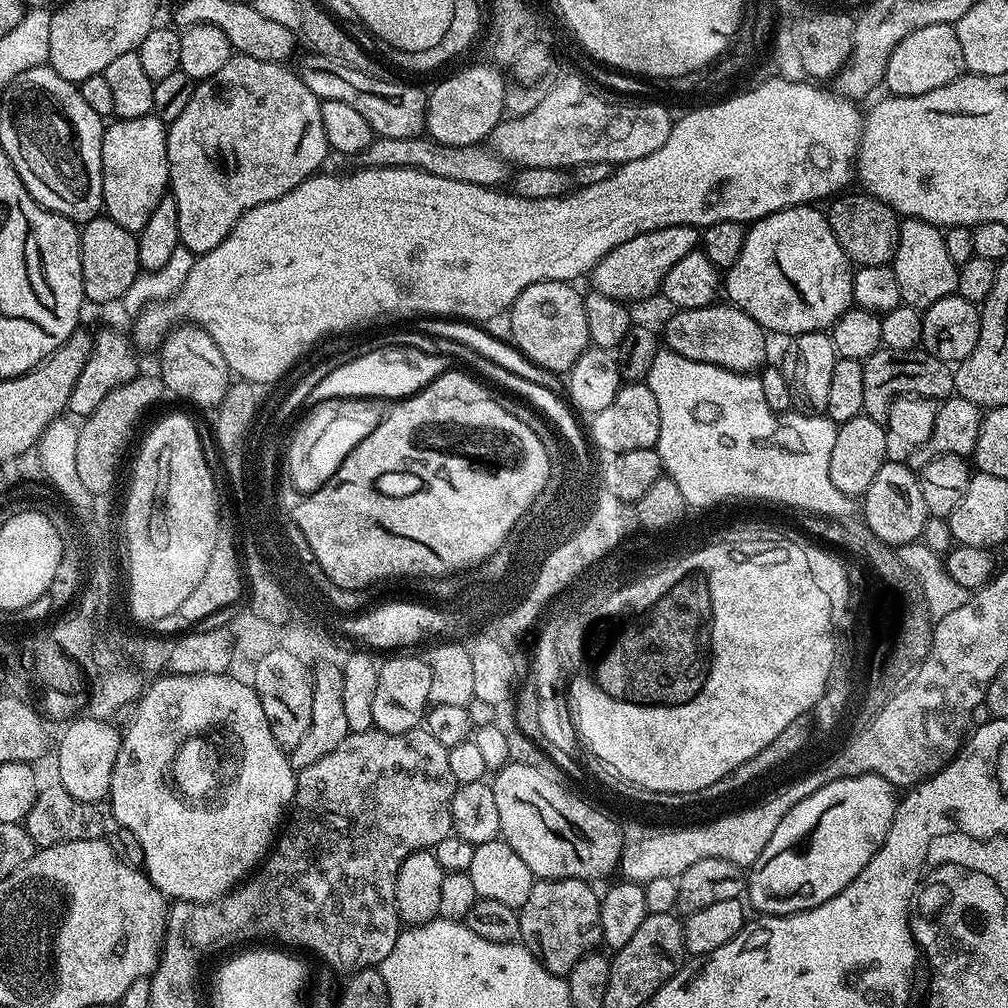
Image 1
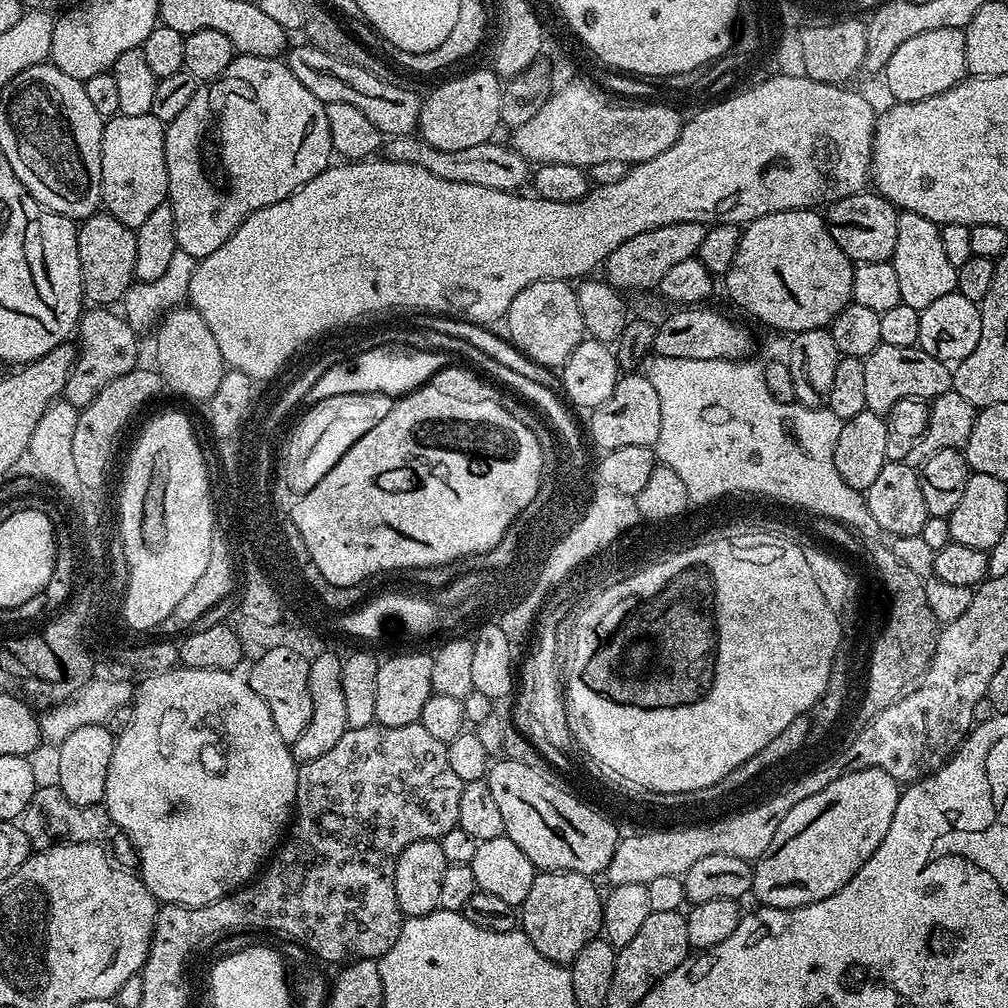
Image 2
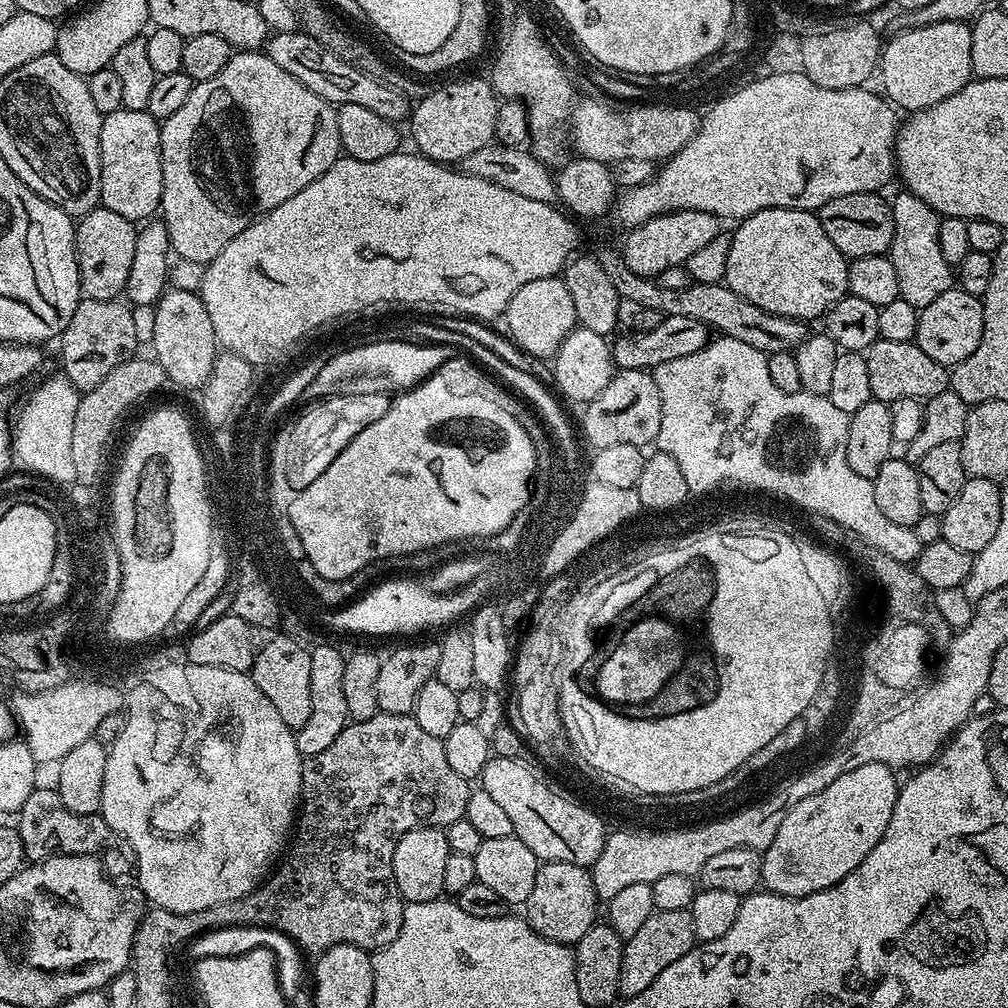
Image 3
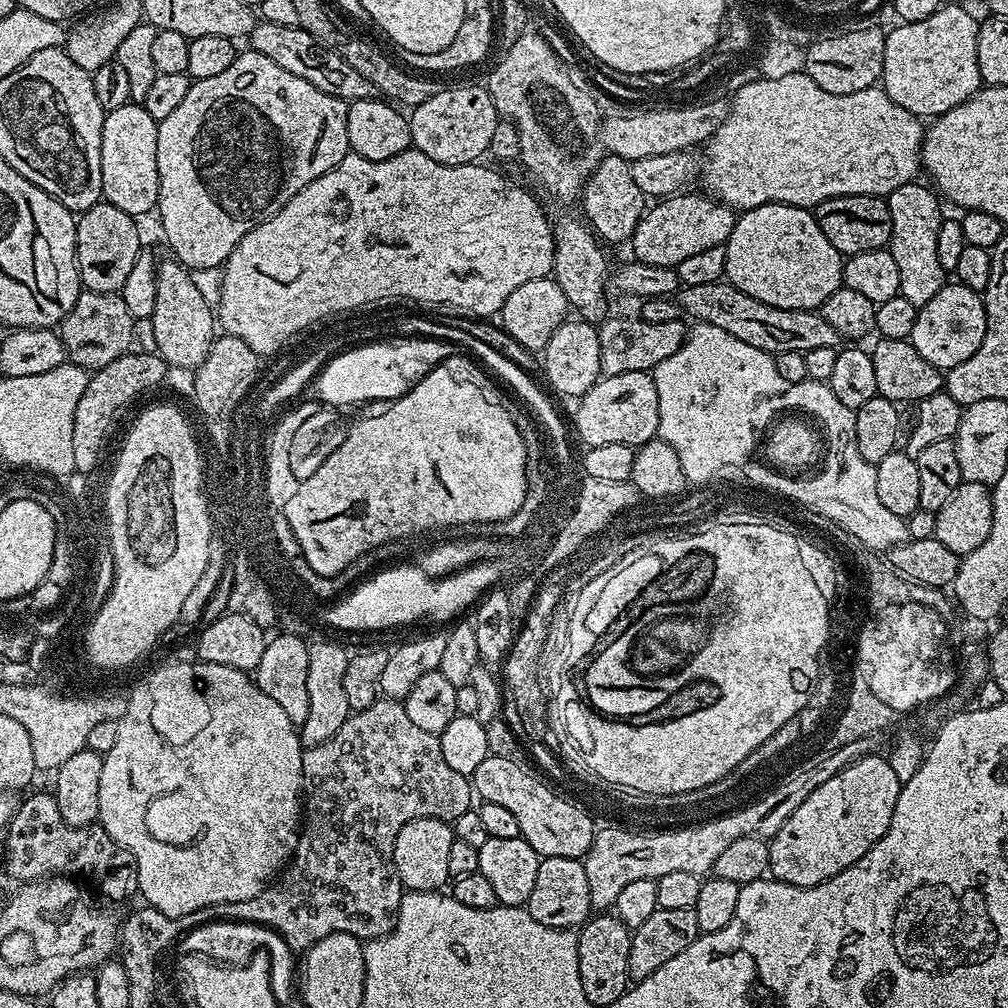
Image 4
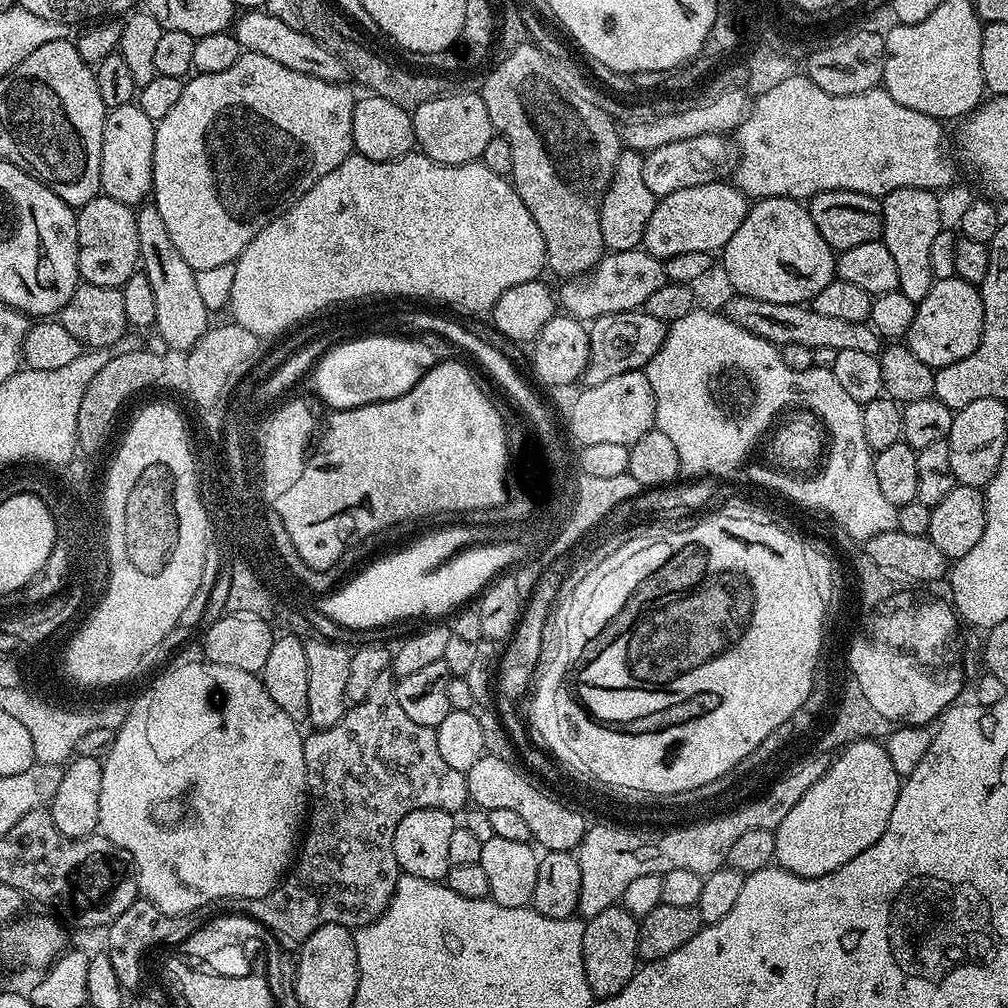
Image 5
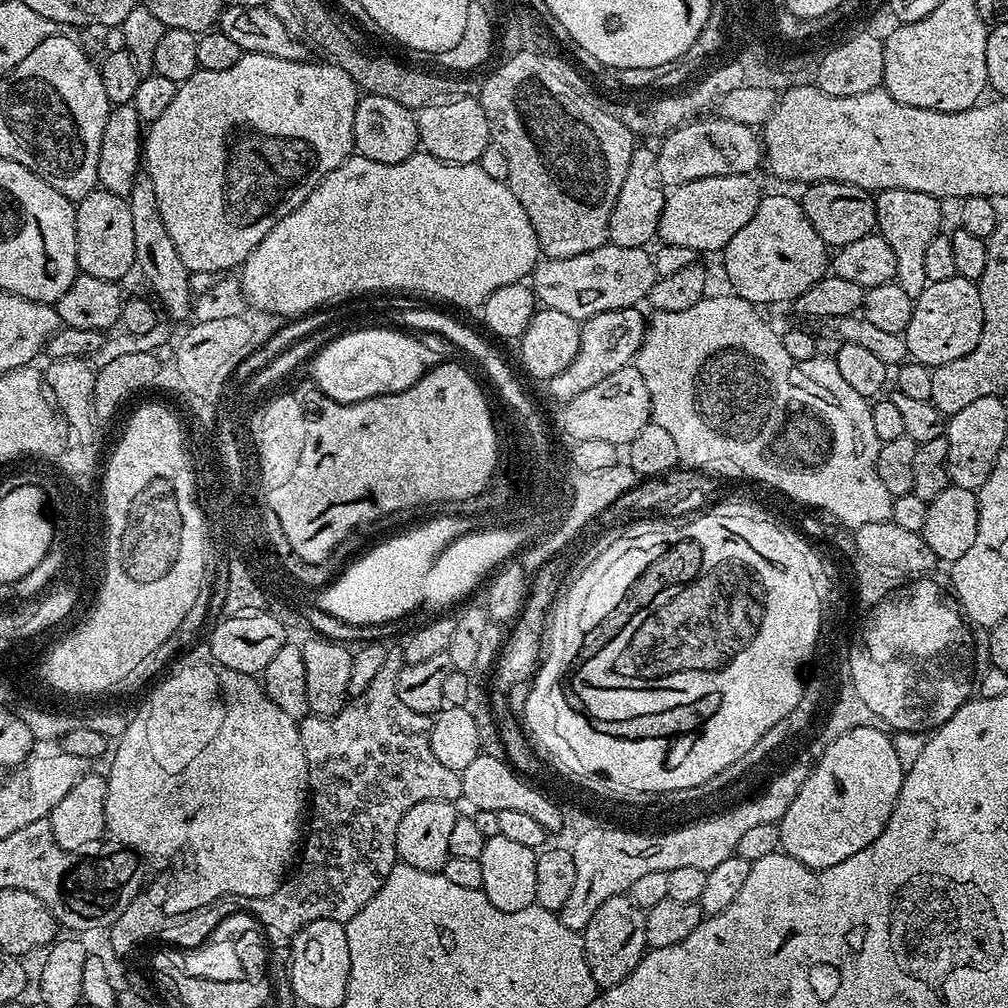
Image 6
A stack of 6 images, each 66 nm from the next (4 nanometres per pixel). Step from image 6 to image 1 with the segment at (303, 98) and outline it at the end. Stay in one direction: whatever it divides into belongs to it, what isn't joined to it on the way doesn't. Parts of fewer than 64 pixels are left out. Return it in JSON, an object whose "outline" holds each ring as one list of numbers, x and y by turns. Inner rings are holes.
{"outline":[[239,54,233,55,232,59,226,62,226,66,222,66,222,70,218,70,218,74,214,74,209,80,197,83,194,98,190,98,186,110,182,110,182,114,178,114,178,118,174,118,174,122,167,125,168,182,174,202,178,202,178,234,183,247,189,248,193,254,203,254,214,250,214,246,218,246,218,242,222,242,230,234,230,230,239,222,242,214,254,210,254,206,262,206,262,202,282,198,282,194,294,190,294,186,298,186,309,176,317,175,324,159,330,156,326,132,322,130,321,103,322,101,305,86,299,75,293,69,291,72,288,66,274,62,258,62,258,58]]}

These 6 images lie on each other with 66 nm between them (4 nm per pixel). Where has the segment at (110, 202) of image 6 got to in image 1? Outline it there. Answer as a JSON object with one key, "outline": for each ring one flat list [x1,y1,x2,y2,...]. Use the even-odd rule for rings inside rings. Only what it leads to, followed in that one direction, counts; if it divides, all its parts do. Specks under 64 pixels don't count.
{"outline":[[107,214,83,221,80,228,80,257,82,258,82,290,85,301,92,304,112,304,123,301,130,282,142,269,138,258,137,233,122,230]]}

